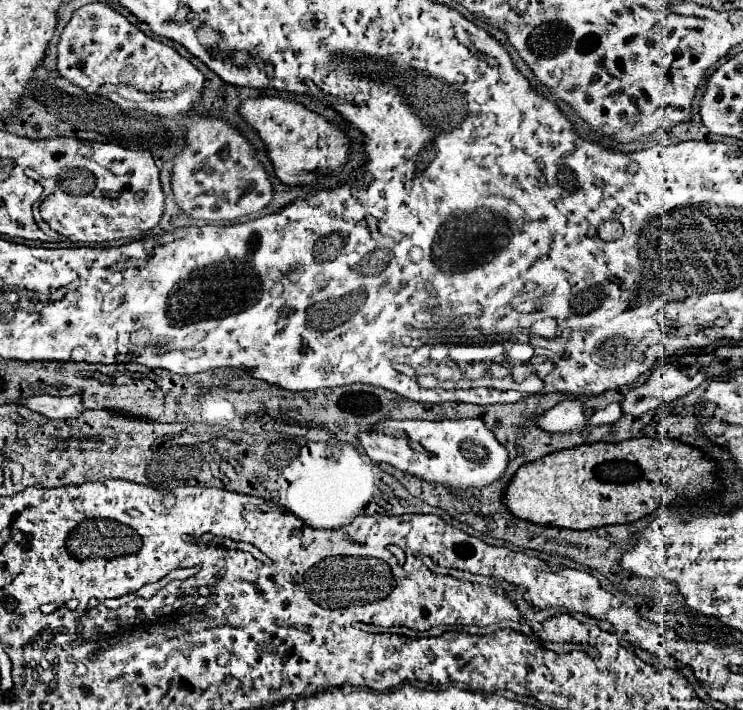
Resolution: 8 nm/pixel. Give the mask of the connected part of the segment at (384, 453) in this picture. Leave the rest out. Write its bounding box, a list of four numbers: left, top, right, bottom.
[356,419,508,489]

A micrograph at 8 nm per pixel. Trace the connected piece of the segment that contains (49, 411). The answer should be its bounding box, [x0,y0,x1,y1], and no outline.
[14,395,84,419]

